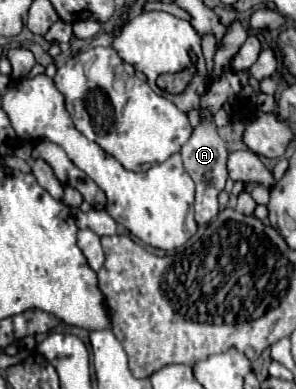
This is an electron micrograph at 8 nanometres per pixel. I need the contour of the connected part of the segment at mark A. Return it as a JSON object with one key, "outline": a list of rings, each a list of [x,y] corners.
{"outline":[[[211,118],[203,120],[193,130],[193,136],[181,148],[181,158],[183,158],[183,166],[185,166],[187,174],[193,178],[193,182],[197,186],[197,192],[195,192],[195,222],[197,224],[207,224],[219,212],[217,196],[223,192],[225,182],[227,182],[227,166],[225,166],[227,150],[225,150],[223,140],[219,138],[217,128],[215,128]]]}

